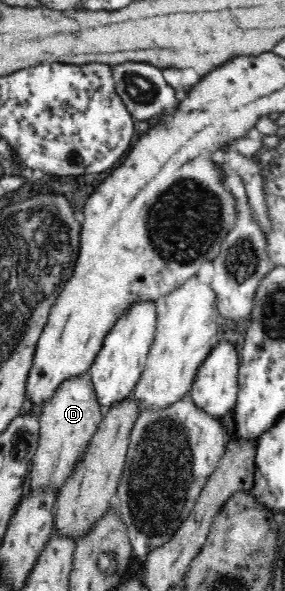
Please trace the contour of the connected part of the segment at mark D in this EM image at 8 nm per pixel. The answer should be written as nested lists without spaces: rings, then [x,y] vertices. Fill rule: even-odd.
[[[75,374],[59,384],[51,398],[39,410],[39,442],[33,455],[27,485],[31,491],[55,489],[59,491],[71,477],[79,456],[85,452],[91,436],[104,416],[104,408],[98,401],[91,375]]]

